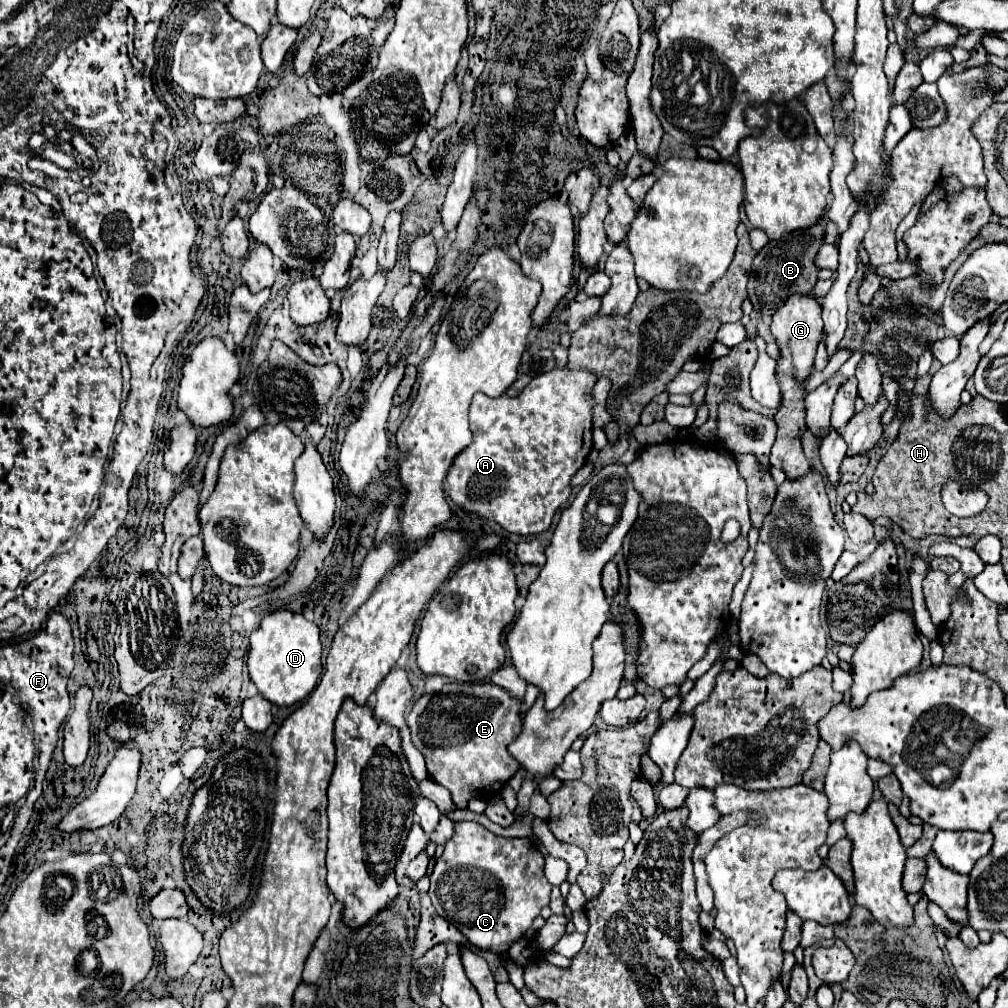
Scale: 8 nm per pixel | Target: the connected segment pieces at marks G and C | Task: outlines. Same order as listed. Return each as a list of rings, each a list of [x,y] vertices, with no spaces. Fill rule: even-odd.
[[[792,295],[780,311],[774,313],[770,333],[776,339],[780,347],[780,357],[776,361],[776,379],[782,391],[782,403],[774,415],[774,421],[778,425],[776,443],[770,453],[772,467],[778,467],[786,473],[788,479],[798,479],[808,471],[808,461],[802,451],[802,435],[808,427],[804,427],[804,381],[814,371],[814,357],[816,349],[822,341],[824,329],[822,329],[822,317],[820,317],[820,303],[814,301],[810,295]]]
[[[454,823],[454,835],[430,875],[430,899],[440,917],[458,927],[470,943],[494,953],[520,939],[540,909],[550,903],[552,885],[544,877],[544,857],[528,837],[496,837],[480,823]]]

